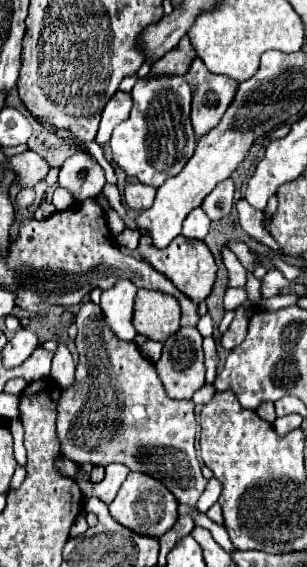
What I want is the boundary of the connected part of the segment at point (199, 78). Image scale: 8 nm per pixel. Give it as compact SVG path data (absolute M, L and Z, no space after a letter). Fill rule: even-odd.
M195 59L185 79L191 83L193 105L191 105L191 121L195 137L205 137L223 117L225 109L233 101L237 81L227 75L213 75L201 59Z

